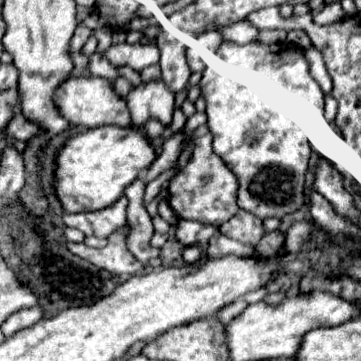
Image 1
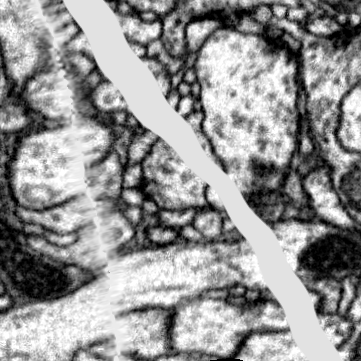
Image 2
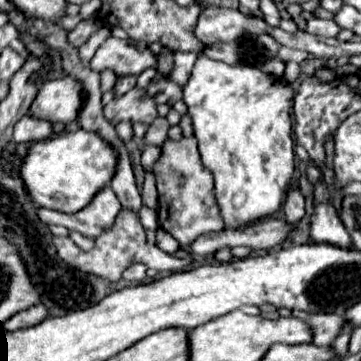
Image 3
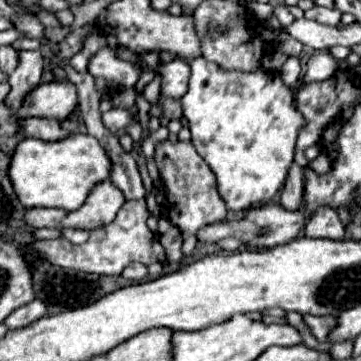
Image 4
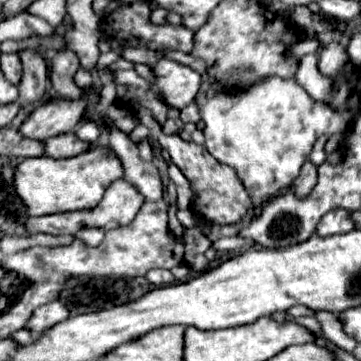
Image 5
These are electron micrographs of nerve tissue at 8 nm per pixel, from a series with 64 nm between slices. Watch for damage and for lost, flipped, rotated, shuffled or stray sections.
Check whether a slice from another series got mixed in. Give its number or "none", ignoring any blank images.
none

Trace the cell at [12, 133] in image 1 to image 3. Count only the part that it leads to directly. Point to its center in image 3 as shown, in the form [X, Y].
[28, 130]

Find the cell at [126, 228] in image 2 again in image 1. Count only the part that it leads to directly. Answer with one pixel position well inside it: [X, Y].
[141, 227]

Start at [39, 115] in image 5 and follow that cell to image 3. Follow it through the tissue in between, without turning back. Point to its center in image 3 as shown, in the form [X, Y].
[62, 101]

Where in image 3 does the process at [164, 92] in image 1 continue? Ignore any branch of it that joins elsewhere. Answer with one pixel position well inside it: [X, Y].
[134, 105]

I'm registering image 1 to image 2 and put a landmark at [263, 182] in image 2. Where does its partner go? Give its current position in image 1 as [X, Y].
[279, 192]

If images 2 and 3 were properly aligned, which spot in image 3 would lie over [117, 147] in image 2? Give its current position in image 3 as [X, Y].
[133, 163]

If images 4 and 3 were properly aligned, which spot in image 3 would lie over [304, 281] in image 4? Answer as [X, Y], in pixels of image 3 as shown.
[302, 283]

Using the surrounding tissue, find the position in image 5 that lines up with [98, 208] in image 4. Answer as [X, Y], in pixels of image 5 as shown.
[116, 214]

